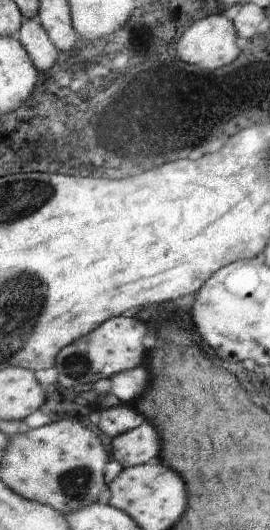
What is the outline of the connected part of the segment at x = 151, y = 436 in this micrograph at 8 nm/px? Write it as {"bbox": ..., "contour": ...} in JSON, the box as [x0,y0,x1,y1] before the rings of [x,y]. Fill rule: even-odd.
{"bbox":[111,423,159,469],"contour":[[[143,423],[135,431],[129,431],[121,437],[113,437],[111,441],[115,459],[119,459],[125,469],[139,467],[145,463],[153,463],[153,457],[159,455],[159,435],[153,425]]]}

